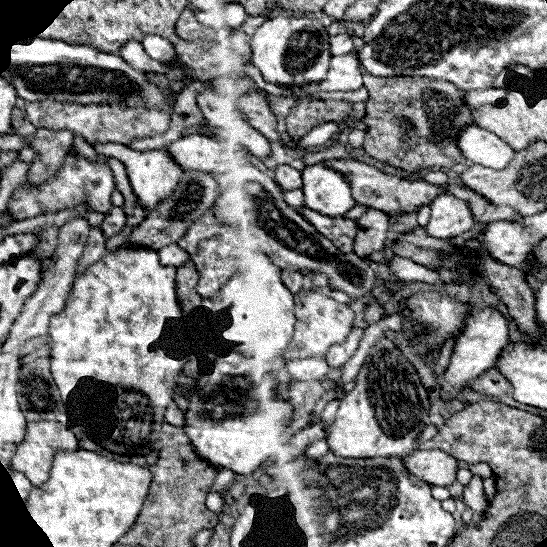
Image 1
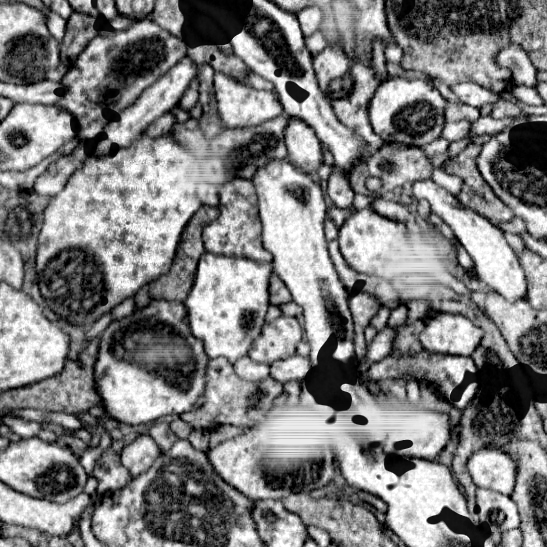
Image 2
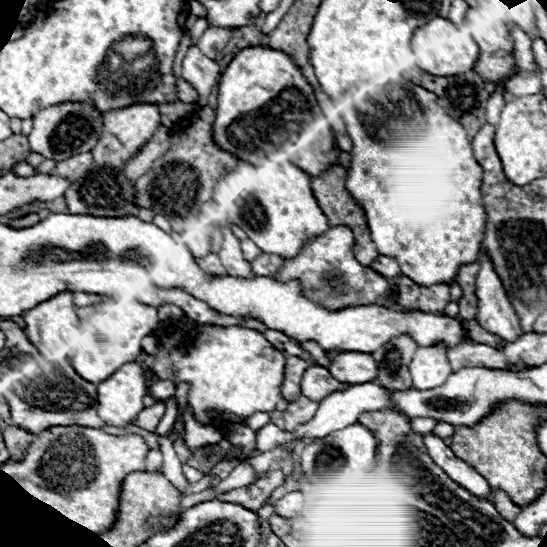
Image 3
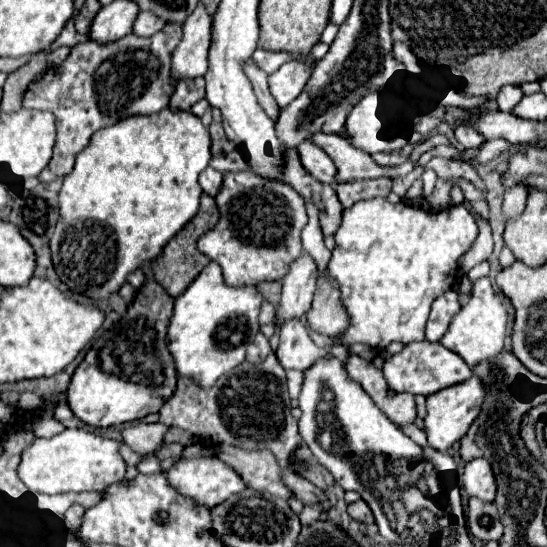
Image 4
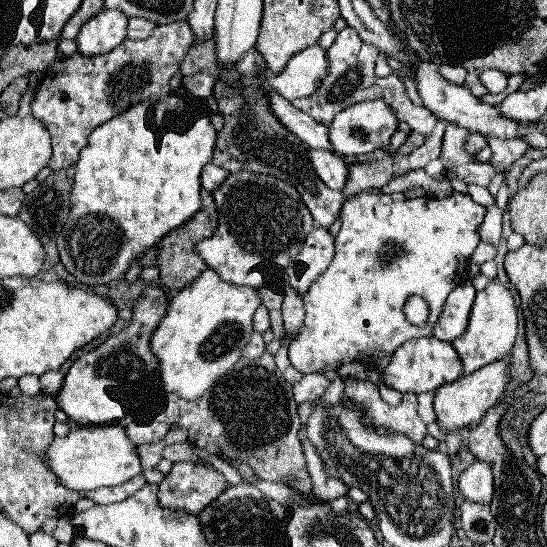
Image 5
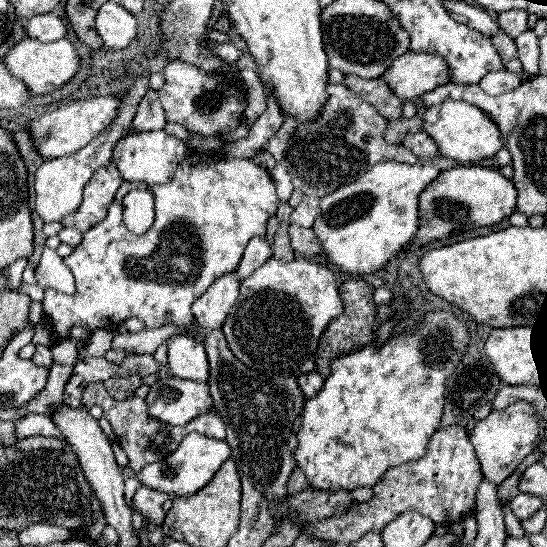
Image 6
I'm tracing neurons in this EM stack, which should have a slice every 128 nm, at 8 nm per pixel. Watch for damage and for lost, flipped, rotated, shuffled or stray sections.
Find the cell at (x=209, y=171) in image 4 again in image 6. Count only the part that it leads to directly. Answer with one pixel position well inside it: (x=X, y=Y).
(x=309, y=383)

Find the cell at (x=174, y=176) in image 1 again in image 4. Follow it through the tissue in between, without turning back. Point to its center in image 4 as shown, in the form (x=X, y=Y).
(x=287, y=83)

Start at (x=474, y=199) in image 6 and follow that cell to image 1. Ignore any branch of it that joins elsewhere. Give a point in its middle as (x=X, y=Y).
(x=236, y=421)

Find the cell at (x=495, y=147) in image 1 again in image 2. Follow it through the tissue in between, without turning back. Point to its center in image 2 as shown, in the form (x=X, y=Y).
(x=497, y=264)

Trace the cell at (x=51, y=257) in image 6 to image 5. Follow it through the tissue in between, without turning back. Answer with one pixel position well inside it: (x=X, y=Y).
(x=492, y=230)

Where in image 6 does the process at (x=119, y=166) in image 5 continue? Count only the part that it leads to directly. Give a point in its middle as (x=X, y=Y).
(x=378, y=408)

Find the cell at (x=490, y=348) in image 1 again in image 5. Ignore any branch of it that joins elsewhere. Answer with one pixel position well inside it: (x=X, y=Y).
(x=461, y=404)

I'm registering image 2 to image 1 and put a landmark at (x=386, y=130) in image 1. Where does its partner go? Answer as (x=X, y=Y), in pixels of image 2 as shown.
(x=447, y=227)

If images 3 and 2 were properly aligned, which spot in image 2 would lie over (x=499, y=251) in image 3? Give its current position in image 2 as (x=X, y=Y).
(x=133, y=102)

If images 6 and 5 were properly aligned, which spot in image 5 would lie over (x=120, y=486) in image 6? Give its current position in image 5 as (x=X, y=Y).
(x=383, y=35)

